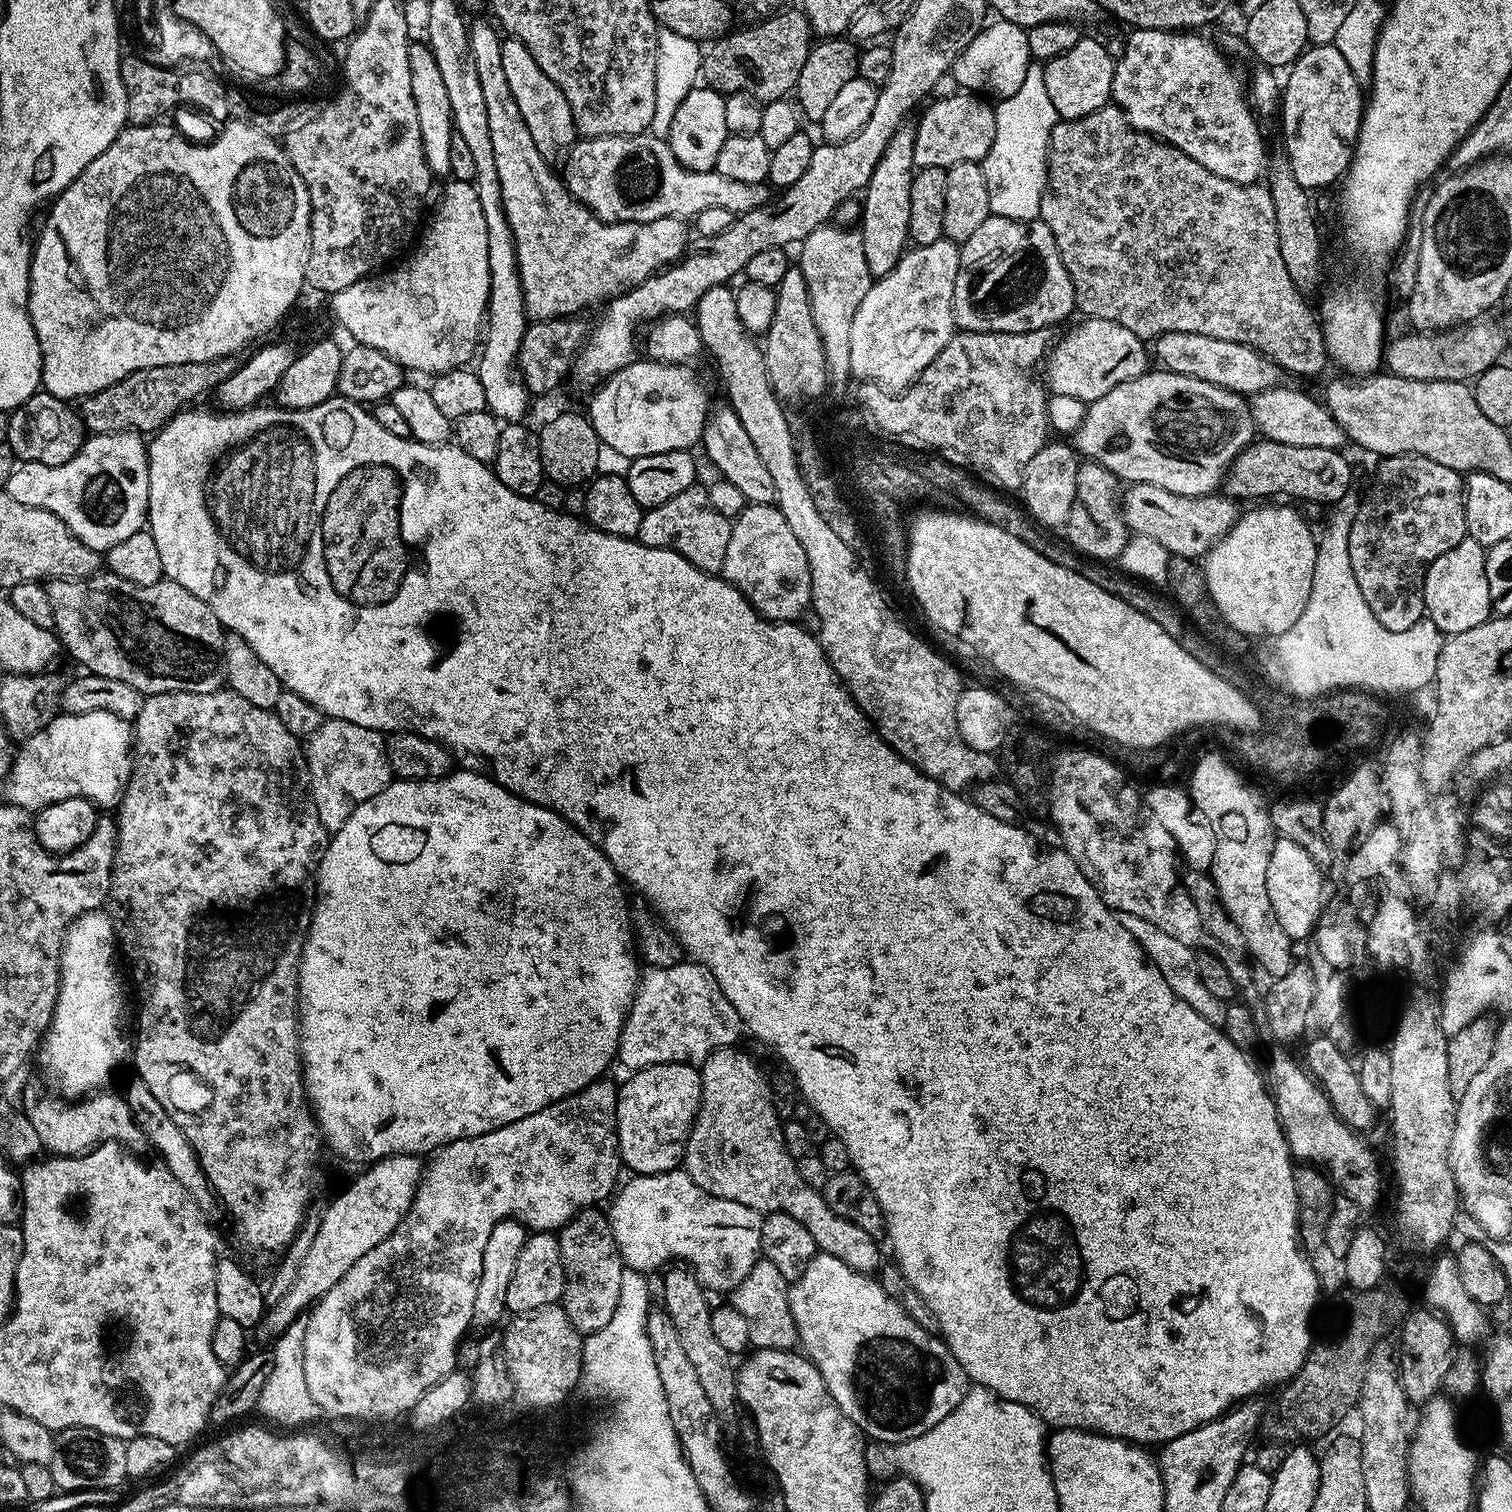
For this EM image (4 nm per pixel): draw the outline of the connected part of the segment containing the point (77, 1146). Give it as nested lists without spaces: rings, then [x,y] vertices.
[[[101,1090],[75,1102],[69,1102],[56,1094],[47,1095],[26,1097],[22,1111],[34,1130],[38,1130],[38,1138],[42,1138],[45,1149],[52,1156],[80,1156],[109,1142],[122,1144],[129,1150],[145,1147],[144,1131],[134,1122],[134,1114],[130,1114],[130,1106],[123,1095],[115,1096],[112,1090]]]

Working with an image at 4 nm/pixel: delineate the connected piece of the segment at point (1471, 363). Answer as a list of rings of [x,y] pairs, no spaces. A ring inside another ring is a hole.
[[[1481,318],[1467,324],[1447,330],[1437,330],[1431,334],[1412,334],[1416,336],[1400,336],[1396,341],[1389,343],[1384,350],[1383,367],[1391,375],[1398,378],[1410,378],[1411,380],[1463,380],[1472,382],[1482,375],[1488,367],[1494,367],[1501,363],[1504,351],[1508,348],[1508,328],[1499,324],[1492,318]]]

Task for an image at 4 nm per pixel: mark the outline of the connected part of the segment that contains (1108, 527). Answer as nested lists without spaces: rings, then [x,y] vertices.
[[[1081,463],[1078,470],[1074,506],[1070,506],[1066,525],[1069,540],[1067,543],[1077,553],[1096,562],[1112,562],[1119,557],[1121,548],[1130,536],[1128,525],[1125,524],[1121,509],[1118,507],[1118,493],[1121,488],[1120,479],[1101,464]]]

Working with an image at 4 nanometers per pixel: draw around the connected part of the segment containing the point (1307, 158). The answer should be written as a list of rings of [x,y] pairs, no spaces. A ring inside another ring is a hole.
[[[1335,43],[1317,44],[1305,48],[1304,52],[1287,69],[1288,81],[1282,84],[1282,116],[1284,112],[1284,144],[1283,151],[1290,158],[1290,166],[1294,166],[1294,178],[1298,178],[1298,186],[1309,190],[1324,188],[1341,179],[1347,173],[1356,151],[1356,139],[1360,133],[1360,122],[1364,117],[1365,93],[1358,78],[1354,78],[1354,70],[1346,63],[1346,58],[1338,54]]]

